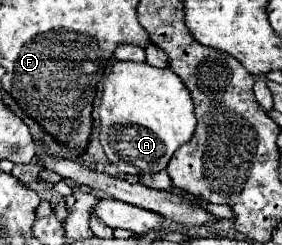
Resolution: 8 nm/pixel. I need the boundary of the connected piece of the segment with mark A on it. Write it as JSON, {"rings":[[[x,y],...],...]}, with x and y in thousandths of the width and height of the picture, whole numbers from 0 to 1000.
{"rings":[[[411,249],[397,265],[348,478],[348,559],[383,657],[461,714],[582,698],[617,616],[674,576],[695,518],[688,429],[645,322],[610,282],[567,282],[518,249]]]}

